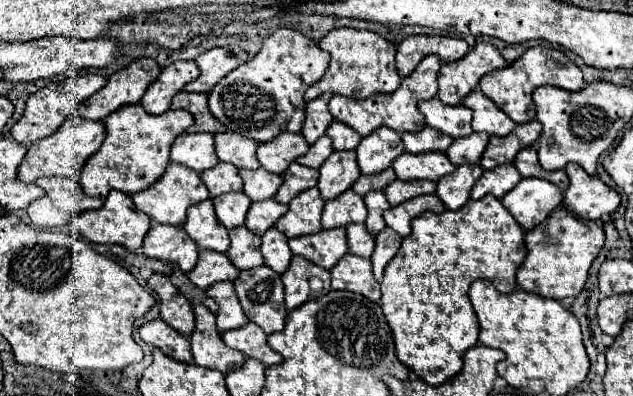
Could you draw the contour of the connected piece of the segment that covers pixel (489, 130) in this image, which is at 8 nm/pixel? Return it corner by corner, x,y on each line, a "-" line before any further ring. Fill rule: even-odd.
473,90
463,98
463,106
473,110
473,130
491,136
507,136
517,126
493,100
489,100
481,90

